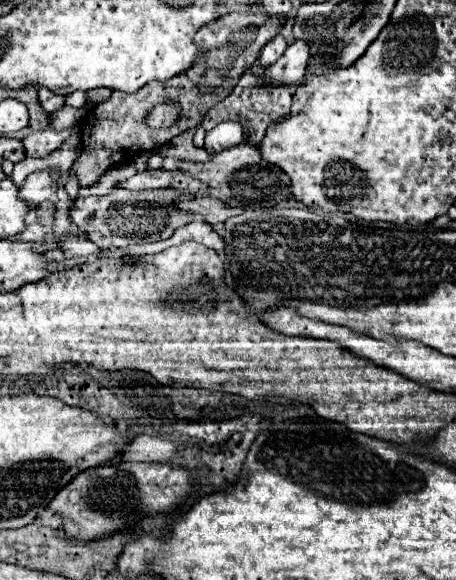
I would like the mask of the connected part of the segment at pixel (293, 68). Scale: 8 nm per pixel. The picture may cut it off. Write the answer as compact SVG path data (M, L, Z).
M294 41L288 45L284 55L268 67L268 75L276 81L298 83L304 75L308 59L310 59L310 47L304 45L304 41Z

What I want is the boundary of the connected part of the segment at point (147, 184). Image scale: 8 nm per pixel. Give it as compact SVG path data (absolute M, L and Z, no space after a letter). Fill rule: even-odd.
M160 167L160 169L154 169L154 171L142 171L142 173L136 173L134 177L130 177L128 181L120 183L120 187L126 187L126 189L134 189L134 191L142 191L142 189L160 189L160 187L170 187L172 185L172 171Z

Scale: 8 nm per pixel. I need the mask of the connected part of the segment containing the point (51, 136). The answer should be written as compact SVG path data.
M76 127L72 129L62 129L62 131L56 131L56 129L46 129L46 131L36 131L36 133L30 133L28 137L24 137L24 149L26 149L26 155L28 157L48 157L52 151L60 149L62 143L74 133Z

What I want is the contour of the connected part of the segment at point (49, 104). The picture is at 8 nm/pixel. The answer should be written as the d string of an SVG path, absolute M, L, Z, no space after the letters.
M38 87L38 97L40 97L40 105L42 105L48 113L54 113L54 111L58 111L60 107L66 105L66 97L64 97L64 95L50 93L50 89L44 89L44 87Z

